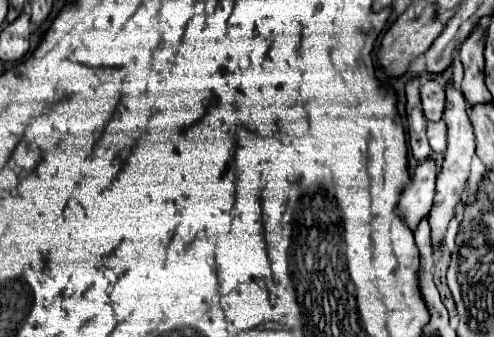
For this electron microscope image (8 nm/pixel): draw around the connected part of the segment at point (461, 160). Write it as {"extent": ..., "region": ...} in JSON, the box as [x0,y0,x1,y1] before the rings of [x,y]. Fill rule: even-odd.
{"extent":[429,81,475,247],"region":[[[453,81],[447,83],[445,87],[447,91],[447,103],[445,103],[445,113],[443,119],[447,123],[447,151],[445,151],[445,161],[443,167],[437,175],[437,185],[435,185],[435,201],[433,201],[433,209],[429,213],[429,225],[433,231],[433,247],[439,245],[439,241],[443,239],[447,225],[455,213],[455,207],[461,205],[463,193],[467,189],[467,177],[469,177],[469,165],[471,165],[471,157],[475,155],[475,137],[473,137],[473,127],[471,121],[467,117],[467,101],[465,97],[461,97],[461,89],[457,89],[453,85]]]}

